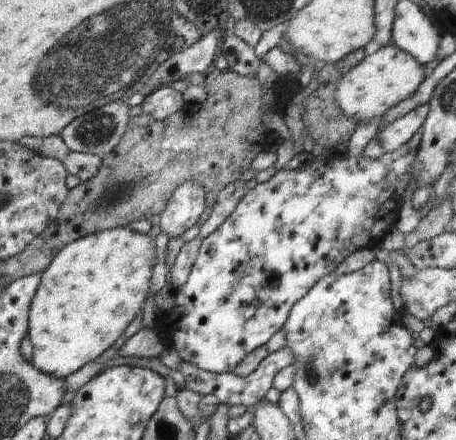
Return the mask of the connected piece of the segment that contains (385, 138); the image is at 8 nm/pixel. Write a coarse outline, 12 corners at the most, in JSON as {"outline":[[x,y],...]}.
{"outline":[[419,106],[386,125],[377,138],[392,152],[422,129],[430,110]]}

